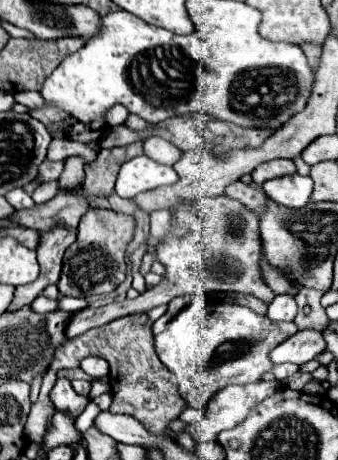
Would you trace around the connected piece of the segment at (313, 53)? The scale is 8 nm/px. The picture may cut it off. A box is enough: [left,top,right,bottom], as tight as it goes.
[301,44,321,70]

